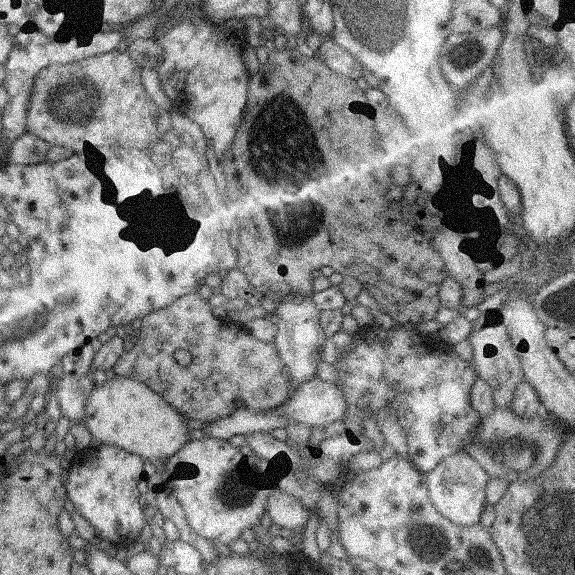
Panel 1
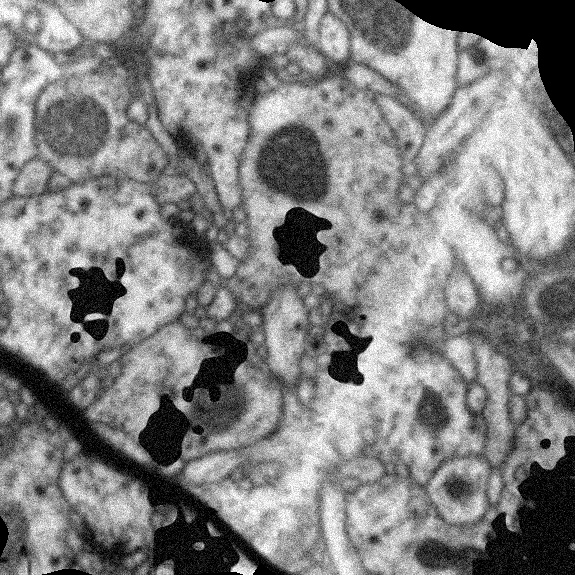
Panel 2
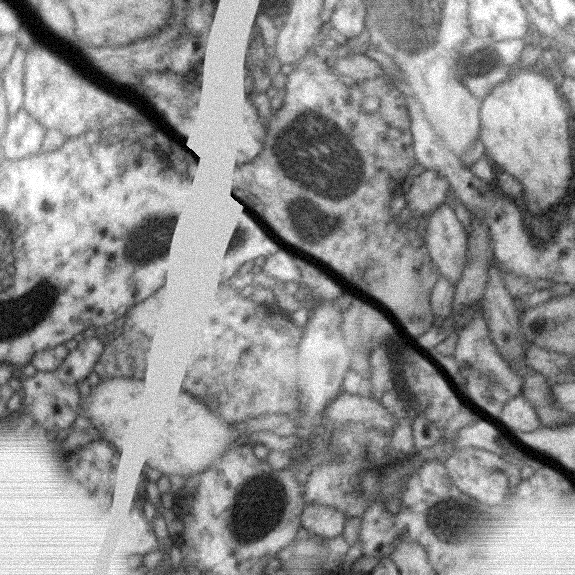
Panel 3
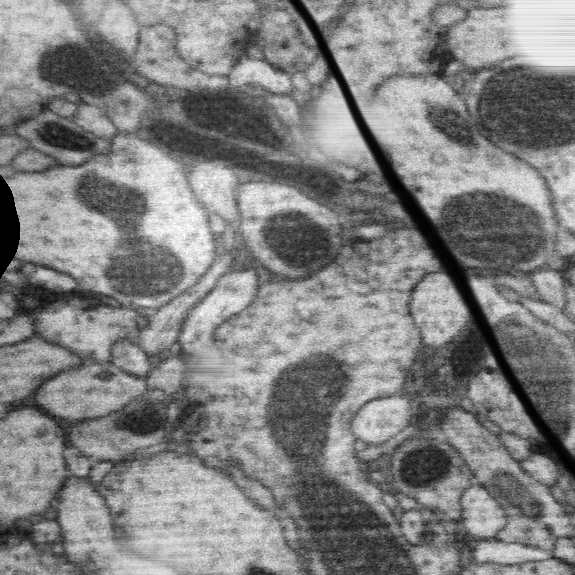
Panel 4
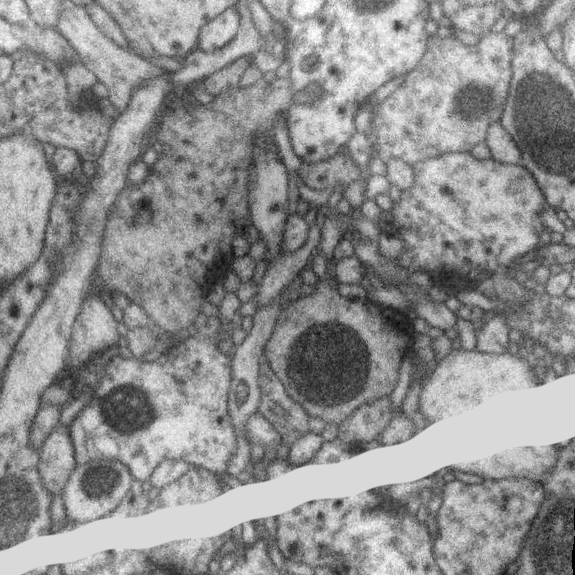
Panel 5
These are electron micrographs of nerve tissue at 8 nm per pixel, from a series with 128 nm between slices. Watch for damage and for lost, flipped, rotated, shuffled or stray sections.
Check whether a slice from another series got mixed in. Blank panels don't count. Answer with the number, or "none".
4

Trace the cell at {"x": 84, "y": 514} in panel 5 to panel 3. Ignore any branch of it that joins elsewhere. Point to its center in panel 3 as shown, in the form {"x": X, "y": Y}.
{"x": 475, "y": 471}

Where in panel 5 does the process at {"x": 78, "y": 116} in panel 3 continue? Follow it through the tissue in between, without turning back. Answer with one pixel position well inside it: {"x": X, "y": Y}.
{"x": 445, "y": 103}

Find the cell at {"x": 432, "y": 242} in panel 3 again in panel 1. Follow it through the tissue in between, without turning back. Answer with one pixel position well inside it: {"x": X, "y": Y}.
{"x": 448, "y": 245}

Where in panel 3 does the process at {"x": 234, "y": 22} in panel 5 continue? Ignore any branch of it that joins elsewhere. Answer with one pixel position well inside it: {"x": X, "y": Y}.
{"x": 349, "y": 16}

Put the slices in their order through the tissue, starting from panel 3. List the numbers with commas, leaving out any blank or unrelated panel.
3, 1, 2, 5

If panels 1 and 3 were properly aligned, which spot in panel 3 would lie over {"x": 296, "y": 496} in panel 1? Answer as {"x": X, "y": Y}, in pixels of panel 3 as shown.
{"x": 327, "y": 500}

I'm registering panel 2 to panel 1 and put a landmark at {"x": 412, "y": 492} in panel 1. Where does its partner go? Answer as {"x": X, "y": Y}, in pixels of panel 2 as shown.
{"x": 408, "y": 495}

